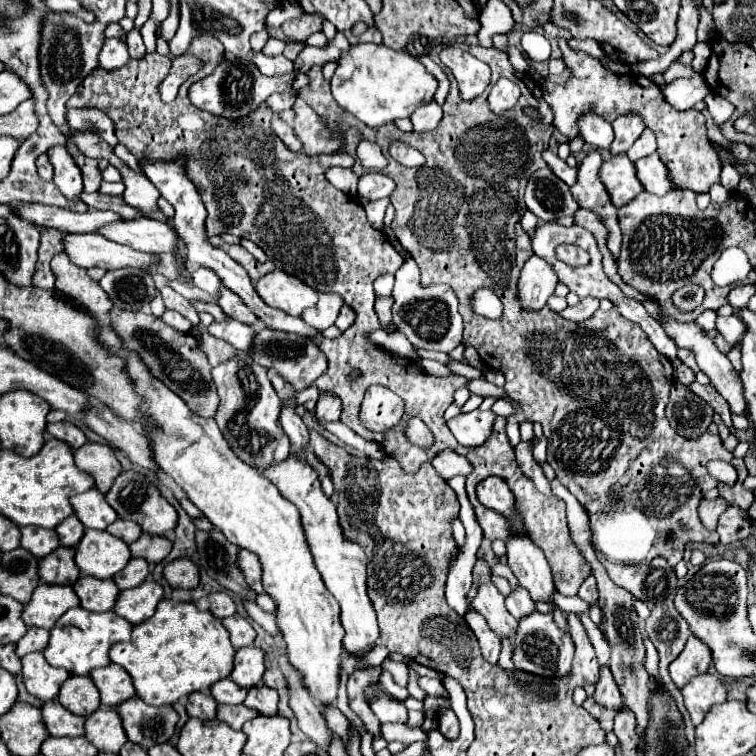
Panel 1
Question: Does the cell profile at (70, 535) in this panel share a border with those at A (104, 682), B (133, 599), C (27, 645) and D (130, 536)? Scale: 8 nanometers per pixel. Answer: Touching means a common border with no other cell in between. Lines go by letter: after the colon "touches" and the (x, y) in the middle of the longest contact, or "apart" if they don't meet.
A: apart
B: apart
C: apart
D: apart

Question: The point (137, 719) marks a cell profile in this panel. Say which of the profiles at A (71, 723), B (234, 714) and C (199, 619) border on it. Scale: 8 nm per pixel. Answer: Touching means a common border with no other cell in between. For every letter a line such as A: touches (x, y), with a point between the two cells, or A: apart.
A: apart
B: apart
C: touches (150, 704)

